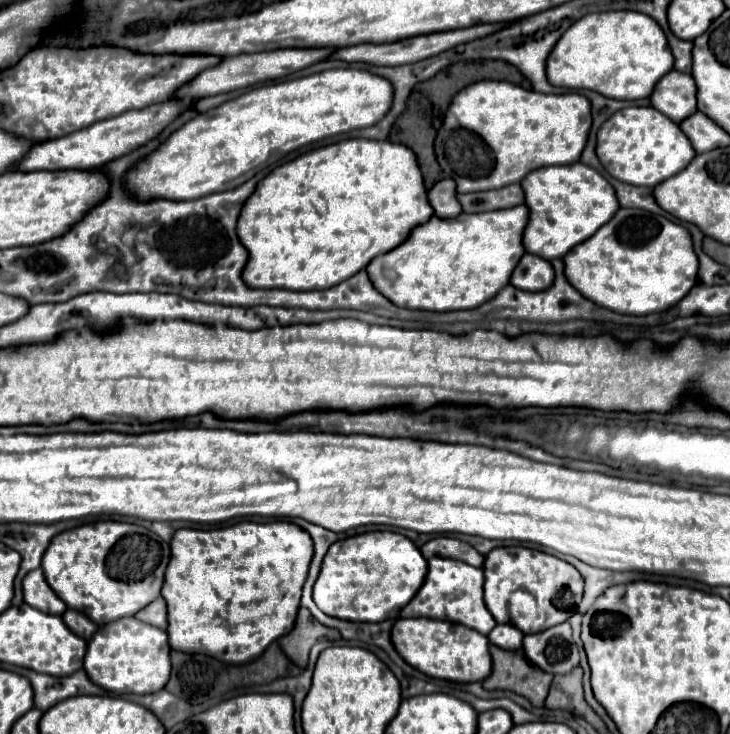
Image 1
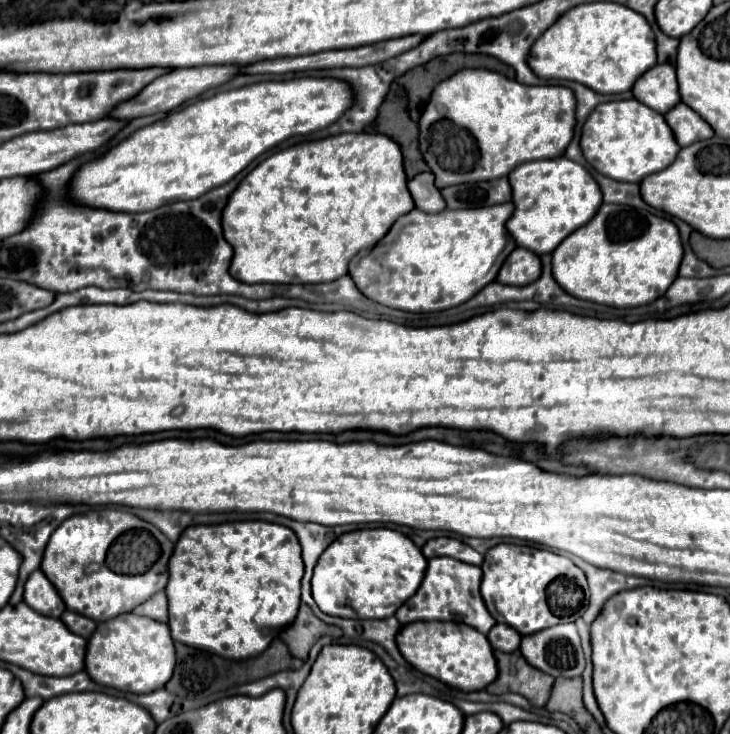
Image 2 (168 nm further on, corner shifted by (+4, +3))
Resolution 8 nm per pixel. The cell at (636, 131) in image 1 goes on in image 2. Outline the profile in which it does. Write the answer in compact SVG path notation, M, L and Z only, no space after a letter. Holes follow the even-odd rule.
M637 99L599 103L583 125L579 145L583 157L595 171L615 181L629 183L639 183L643 177L665 169L675 161L681 149L663 115L639 103Z

